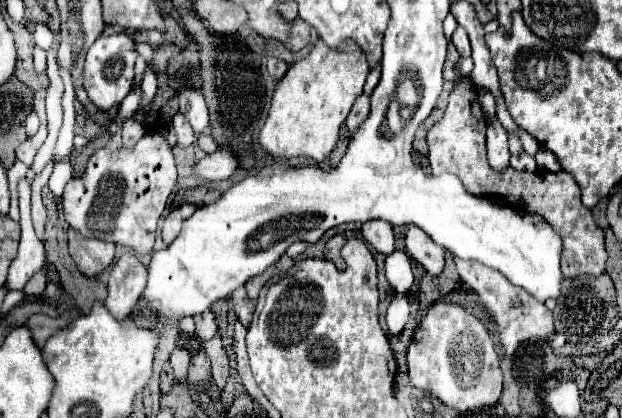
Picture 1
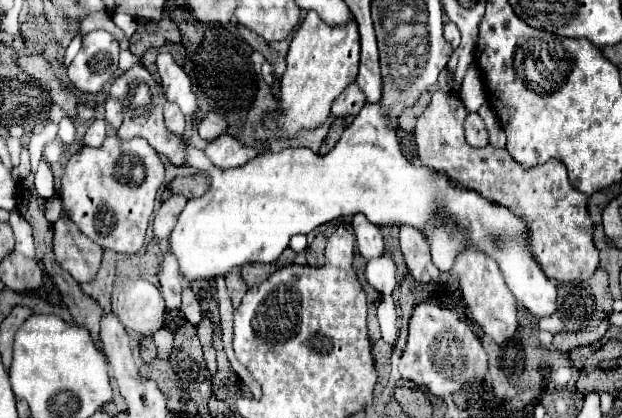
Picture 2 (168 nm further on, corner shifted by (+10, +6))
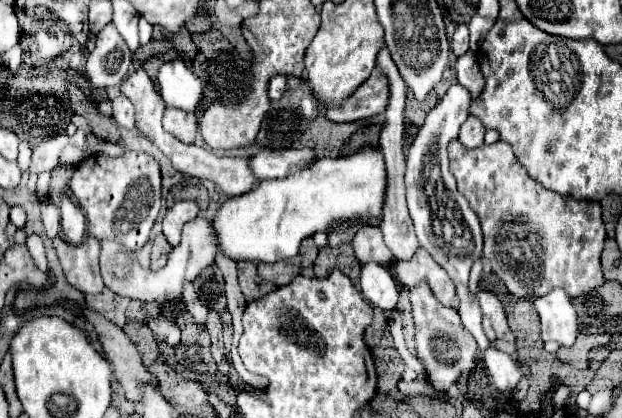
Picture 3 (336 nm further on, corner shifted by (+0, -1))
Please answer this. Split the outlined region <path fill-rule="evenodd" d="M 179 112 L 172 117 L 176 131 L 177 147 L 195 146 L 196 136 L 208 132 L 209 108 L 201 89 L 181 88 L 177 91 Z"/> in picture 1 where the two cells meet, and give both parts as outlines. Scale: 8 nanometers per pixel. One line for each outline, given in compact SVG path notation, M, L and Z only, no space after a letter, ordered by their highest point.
M181 88L177 91L179 111L190 122L196 136L208 132L209 108L201 89Z
M180 111L176 112L174 117L169 121L176 131L177 147L186 149L189 146L195 146L196 135L194 129L192 129L190 122L188 122L187 118Z

